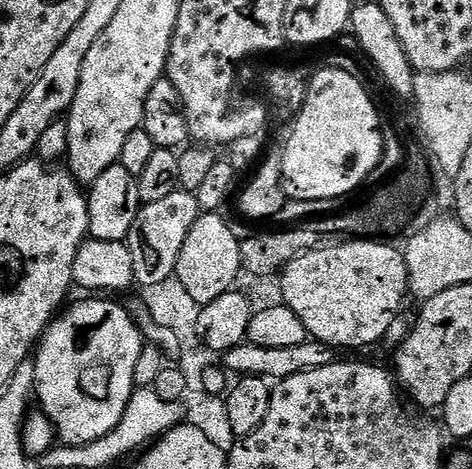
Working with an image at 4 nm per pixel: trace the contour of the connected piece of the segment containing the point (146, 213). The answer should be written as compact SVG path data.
M181 191L141 208L126 242L130 247L130 256L134 258L137 286L162 283L162 279L173 277L178 255L182 255L182 243L186 243L186 235L190 235L190 227L194 227L201 212L196 194L192 191Z

